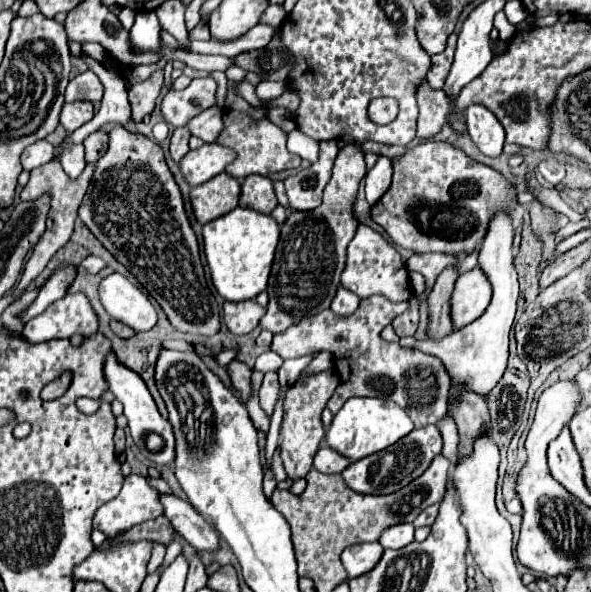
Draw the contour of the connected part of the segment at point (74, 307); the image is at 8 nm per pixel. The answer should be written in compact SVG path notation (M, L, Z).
M83 291L67 293L61 303L49 305L43 315L31 319L23 327L23 337L31 343L57 339L57 337L71 337L83 335L91 337L99 331L99 317L93 311L87 295Z

